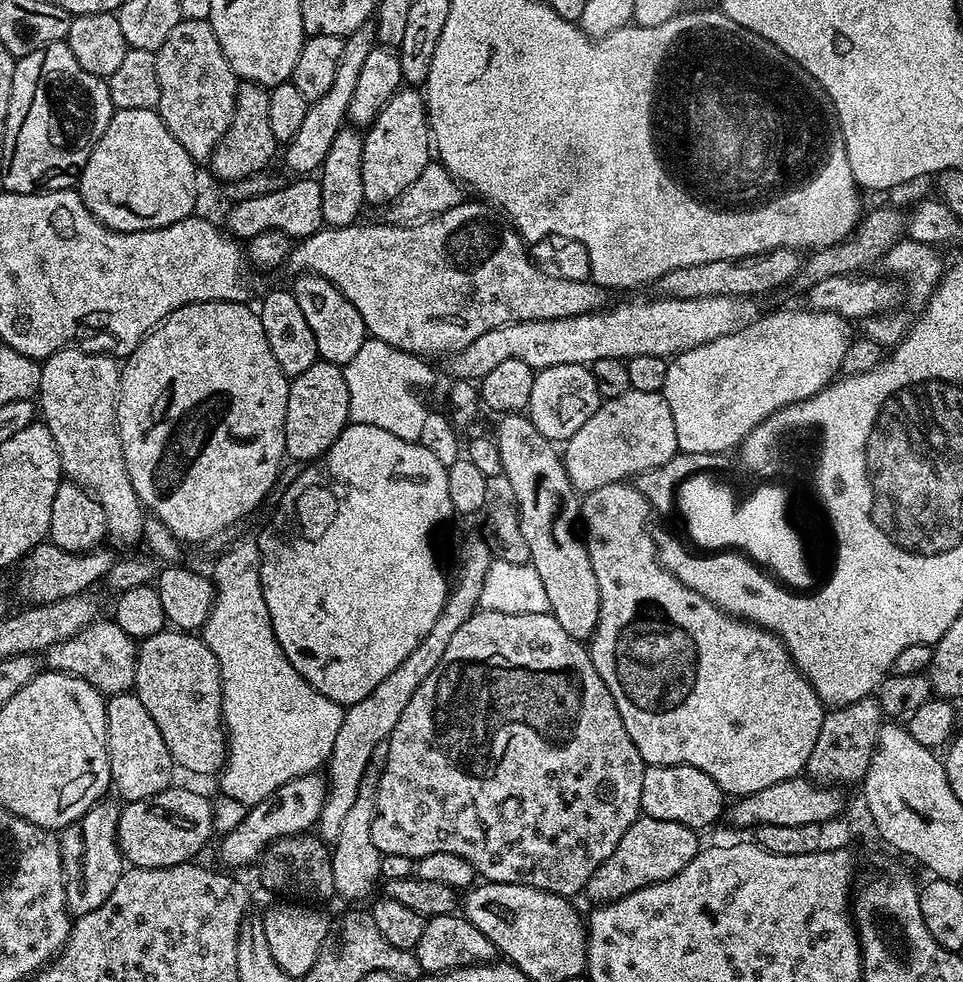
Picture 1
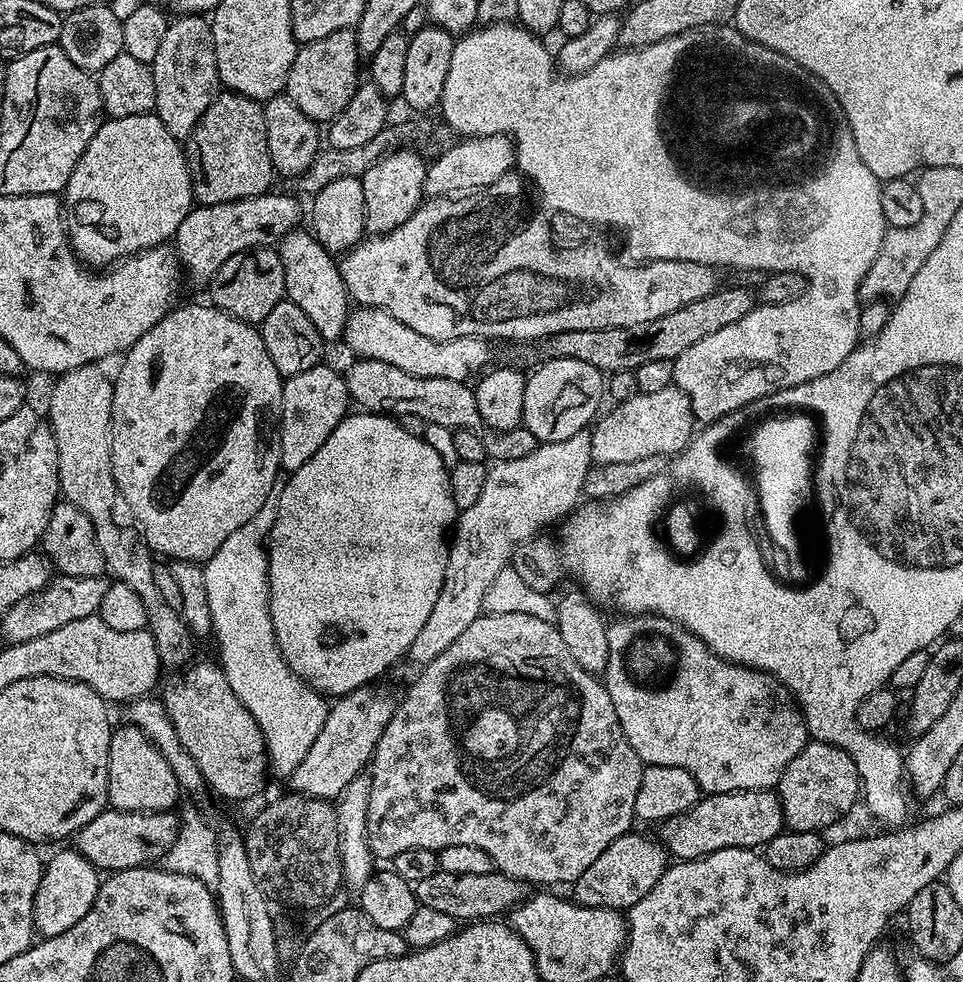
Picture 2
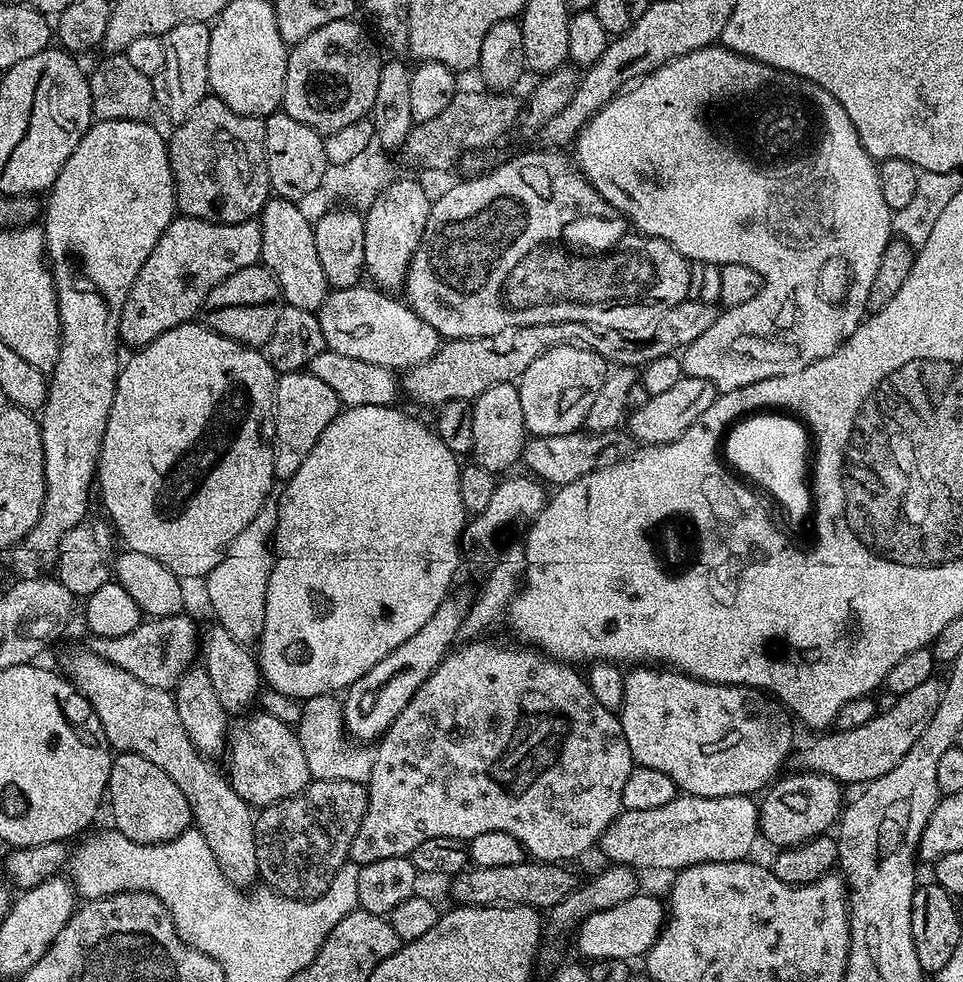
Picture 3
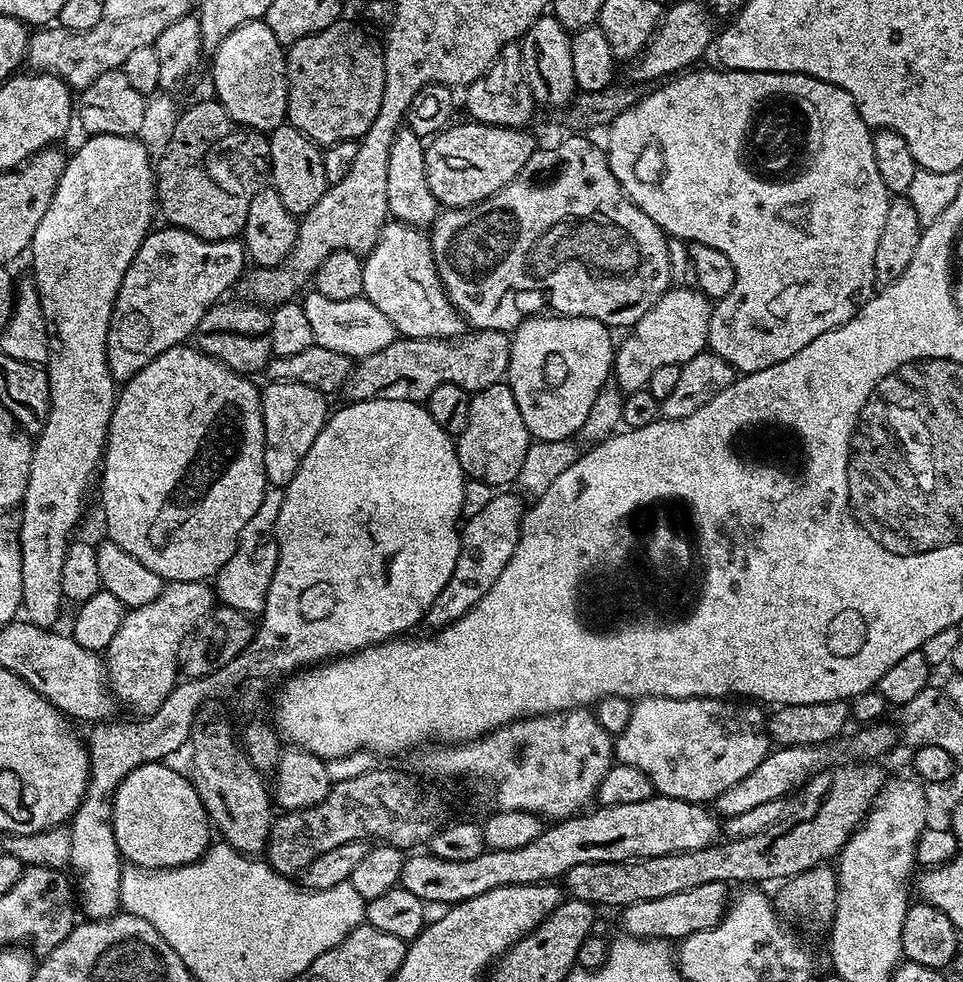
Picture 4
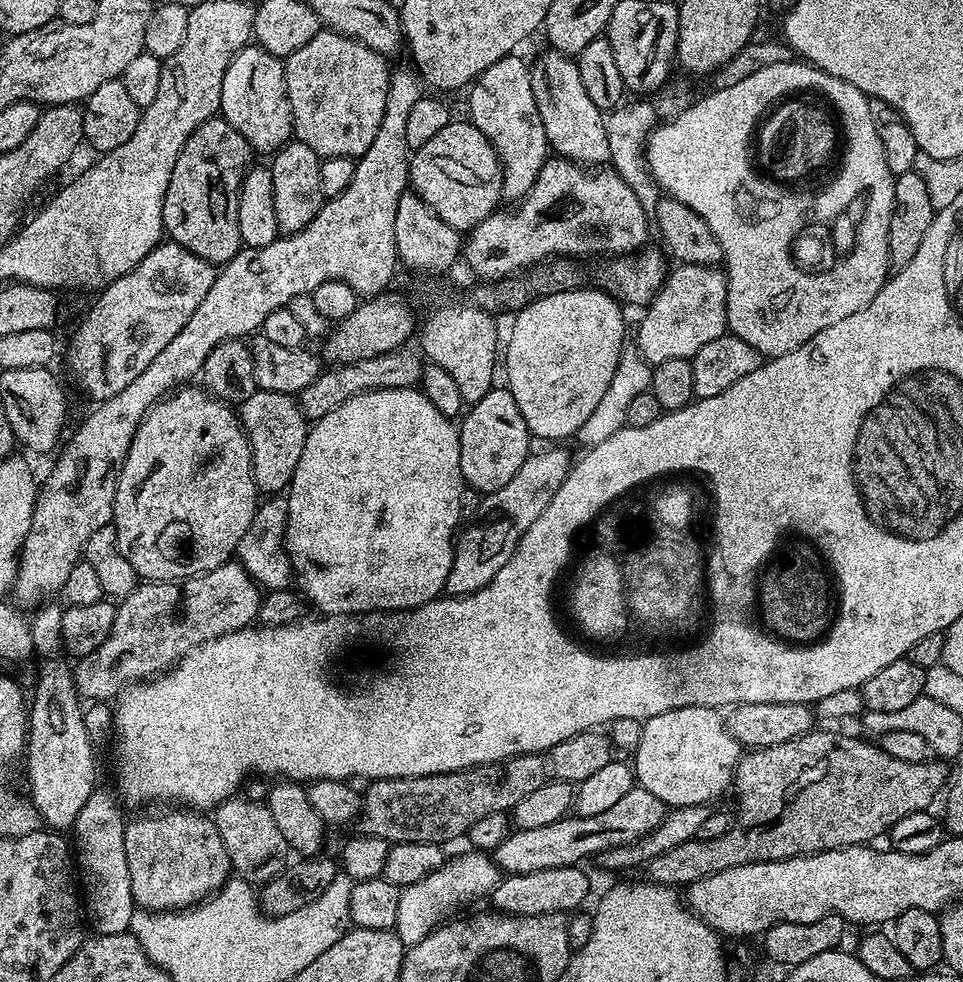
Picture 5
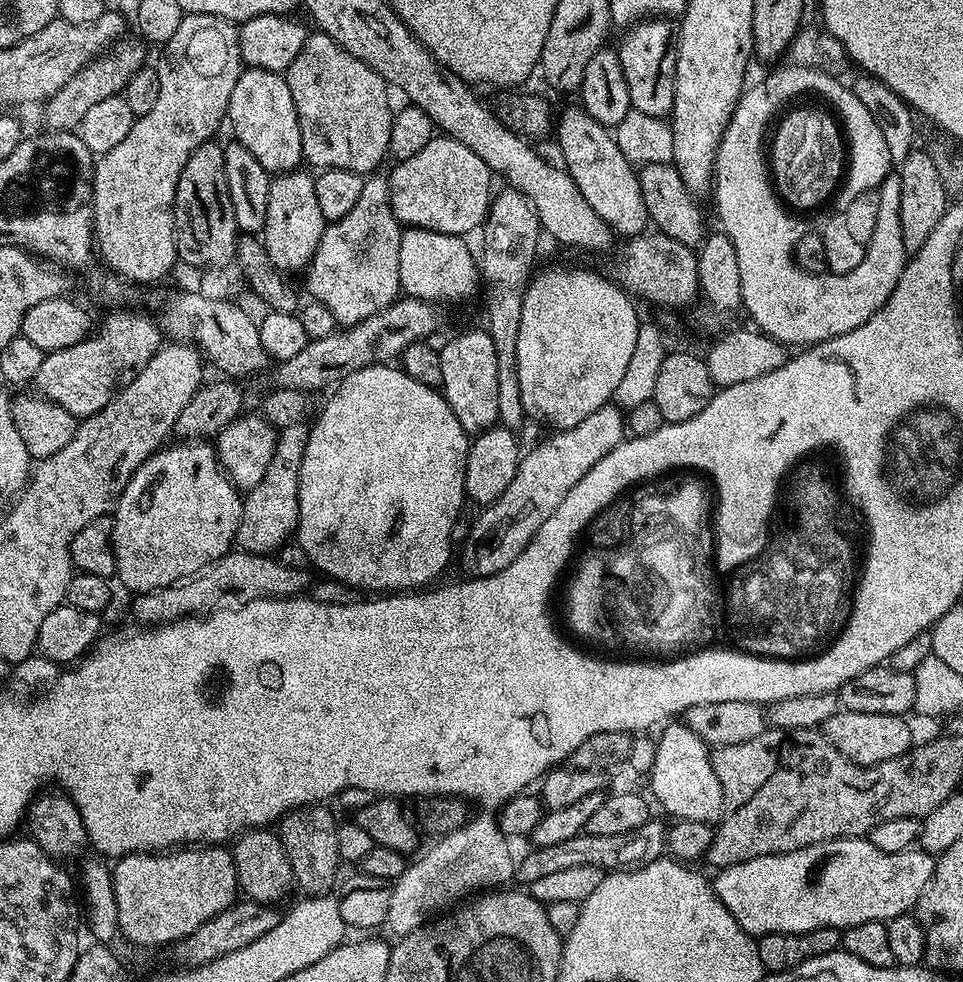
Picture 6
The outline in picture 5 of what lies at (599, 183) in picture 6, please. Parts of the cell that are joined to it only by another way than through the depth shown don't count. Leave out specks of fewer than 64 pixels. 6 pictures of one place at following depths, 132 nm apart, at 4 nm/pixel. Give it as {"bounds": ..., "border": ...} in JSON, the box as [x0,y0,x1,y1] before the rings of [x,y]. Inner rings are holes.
{"bounds":[532,50,610,166],"border":[[[547,50],[540,56],[540,61],[532,68],[532,85],[534,86],[534,102],[538,102],[538,114],[542,114],[542,126],[546,130],[551,151],[557,157],[574,160],[585,166],[604,166],[609,163],[610,145],[607,142],[607,126],[605,113],[600,111],[594,102],[590,102],[590,94],[586,94],[586,86],[582,86],[582,74],[578,74],[578,66],[573,57],[555,50]]]}

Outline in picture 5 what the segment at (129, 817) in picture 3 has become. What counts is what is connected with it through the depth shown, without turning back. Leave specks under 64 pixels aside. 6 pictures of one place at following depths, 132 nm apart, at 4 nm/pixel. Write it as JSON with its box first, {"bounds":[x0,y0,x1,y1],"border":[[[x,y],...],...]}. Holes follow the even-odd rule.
{"bounds":[125,810,233,912],"border":[[[168,810],[152,812],[149,816],[136,816],[127,821],[125,830],[126,865],[130,876],[130,890],[135,907],[149,912],[174,912],[177,908],[190,908],[208,899],[213,892],[233,875],[226,842],[218,834],[218,826],[211,815],[200,810]]]}

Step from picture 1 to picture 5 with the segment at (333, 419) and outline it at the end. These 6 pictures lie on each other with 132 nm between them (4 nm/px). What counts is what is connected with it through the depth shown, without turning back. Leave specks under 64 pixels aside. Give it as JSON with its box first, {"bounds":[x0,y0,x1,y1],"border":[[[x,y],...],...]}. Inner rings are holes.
{"bounds":[238,391,310,494],"border":[[[256,391],[238,406],[240,426],[248,439],[248,446],[252,451],[252,469],[257,489],[264,494],[280,494],[287,489],[294,478],[294,470],[298,470],[298,458],[302,458],[302,446],[306,446],[306,438],[310,427],[303,408],[300,407],[295,395],[287,396],[277,392]]]}

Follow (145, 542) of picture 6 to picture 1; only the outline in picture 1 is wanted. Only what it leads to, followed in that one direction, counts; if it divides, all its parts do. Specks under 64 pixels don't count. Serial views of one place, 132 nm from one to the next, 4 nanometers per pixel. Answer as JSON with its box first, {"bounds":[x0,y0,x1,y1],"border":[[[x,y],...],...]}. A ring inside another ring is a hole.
{"bounds":[116,300,290,545],"border":[[[211,300],[210,302],[198,302],[197,304],[187,304],[178,310],[174,310],[166,319],[156,328],[153,328],[140,345],[133,352],[127,353],[126,359],[123,361],[120,369],[120,394],[116,397],[116,429],[120,435],[122,442],[122,454],[126,462],[126,470],[130,474],[130,482],[134,486],[134,494],[138,494],[140,503],[151,515],[157,516],[162,522],[166,522],[166,526],[170,526],[170,530],[176,535],[185,545],[200,544],[203,540],[212,540],[219,532],[224,532],[227,528],[235,526],[239,520],[244,520],[264,499],[268,496],[268,491],[273,487],[277,487],[280,479],[280,470],[286,463],[286,453],[284,450],[284,427],[286,426],[286,402],[288,401],[288,386],[290,383],[289,377],[284,375],[284,372],[278,366],[278,358],[274,358],[274,350],[270,350],[270,342],[266,342],[266,330],[262,330],[262,322],[259,315],[255,311],[248,309],[247,303],[238,300]]]}

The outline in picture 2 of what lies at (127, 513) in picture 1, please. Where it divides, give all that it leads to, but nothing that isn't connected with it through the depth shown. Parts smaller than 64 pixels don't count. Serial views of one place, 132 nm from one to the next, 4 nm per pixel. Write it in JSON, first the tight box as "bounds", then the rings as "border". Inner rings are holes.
{"bounds":[46,364,198,670],"border":[[[87,364],[81,368],[75,368],[69,372],[61,372],[55,377],[56,385],[48,396],[48,412],[46,419],[52,425],[52,433],[58,446],[58,482],[60,483],[60,494],[63,499],[70,501],[90,522],[96,531],[98,538],[98,550],[102,550],[102,558],[107,575],[117,584],[130,586],[142,598],[148,615],[148,631],[154,638],[154,644],[158,646],[158,656],[161,665],[165,669],[183,670],[193,663],[192,651],[198,644],[197,637],[186,626],[181,609],[170,606],[162,594],[158,594],[158,582],[154,582],[154,574],[157,565],[152,564],[153,549],[144,537],[139,527],[131,523],[120,524],[120,516],[116,513],[116,503],[121,503],[120,489],[114,482],[114,466],[112,465],[112,386],[114,383],[111,375],[103,372],[103,367],[96,364]]]}

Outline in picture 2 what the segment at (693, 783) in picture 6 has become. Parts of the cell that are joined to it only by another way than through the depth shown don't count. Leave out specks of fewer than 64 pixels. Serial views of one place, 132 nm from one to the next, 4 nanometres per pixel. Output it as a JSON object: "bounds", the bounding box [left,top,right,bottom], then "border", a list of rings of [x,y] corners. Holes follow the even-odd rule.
{"bounds":[602,614,810,794],"border":[[[628,614],[623,618],[616,618],[620,620],[611,621],[608,624],[608,641],[610,642],[610,658],[606,662],[606,670],[602,673],[602,683],[604,688],[610,694],[610,702],[614,702],[614,714],[618,714],[618,722],[622,726],[624,736],[630,742],[630,746],[634,750],[634,754],[638,754],[638,758],[644,761],[645,765],[653,764],[654,766],[678,766],[682,770],[686,770],[698,782],[701,793],[711,794],[714,792],[754,792],[757,790],[772,790],[777,787],[782,778],[782,774],[786,770],[786,766],[790,766],[790,762],[794,762],[794,758],[808,743],[810,737],[808,735],[808,727],[804,721],[804,714],[800,710],[799,704],[792,699],[791,692],[788,691],[784,685],[770,675],[768,672],[760,672],[757,668],[744,668],[741,664],[731,664],[728,660],[724,660],[718,654],[714,654],[707,646],[701,642],[694,633],[686,630],[681,624],[675,624],[674,621],[666,619],[664,616],[657,616],[655,614]]]}

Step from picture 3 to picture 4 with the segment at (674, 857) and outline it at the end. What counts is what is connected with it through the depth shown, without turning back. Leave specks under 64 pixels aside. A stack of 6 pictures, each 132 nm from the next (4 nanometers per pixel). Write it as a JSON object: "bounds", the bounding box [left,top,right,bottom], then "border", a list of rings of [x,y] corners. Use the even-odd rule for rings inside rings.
{"bounds":[399,794,722,906],"border":[[[653,794],[646,802],[626,802],[596,806],[568,820],[549,823],[534,842],[518,850],[485,850],[470,862],[446,862],[431,854],[409,855],[402,866],[399,887],[418,894],[425,902],[451,906],[478,898],[498,886],[542,884],[563,878],[582,862],[622,862],[671,852],[693,852],[710,848],[722,832],[719,819],[704,804],[691,804],[669,796]]]}

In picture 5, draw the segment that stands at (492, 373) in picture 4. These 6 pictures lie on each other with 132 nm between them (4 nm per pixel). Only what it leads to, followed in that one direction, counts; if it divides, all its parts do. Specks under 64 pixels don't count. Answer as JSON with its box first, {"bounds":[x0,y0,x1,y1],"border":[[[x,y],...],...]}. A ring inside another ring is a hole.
{"bounds":[298,346,425,422],"border":[[[405,346],[390,354],[378,354],[378,358],[364,358],[362,362],[325,367],[320,376],[314,378],[314,382],[310,382],[310,386],[306,386],[306,390],[298,394],[298,403],[303,408],[305,417],[312,422],[326,418],[330,410],[342,406],[342,402],[363,392],[373,392],[379,388],[417,387],[420,376],[424,373],[425,361],[410,349],[411,347]]]}

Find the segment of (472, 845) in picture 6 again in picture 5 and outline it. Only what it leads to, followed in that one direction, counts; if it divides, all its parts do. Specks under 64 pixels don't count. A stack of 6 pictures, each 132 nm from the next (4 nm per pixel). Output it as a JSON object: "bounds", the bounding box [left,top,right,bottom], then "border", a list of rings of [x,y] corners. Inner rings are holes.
{"bounds":[394,850,502,949],"border":[[[467,850],[461,856],[445,859],[441,868],[434,869],[426,878],[400,889],[398,898],[398,922],[394,929],[396,937],[404,943],[405,949],[422,942],[435,928],[449,918],[455,917],[459,908],[475,900],[491,897],[492,891],[500,885],[502,873],[491,855]]]}

